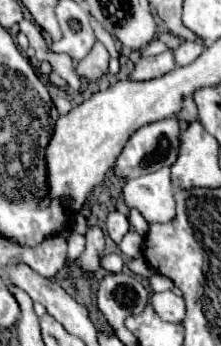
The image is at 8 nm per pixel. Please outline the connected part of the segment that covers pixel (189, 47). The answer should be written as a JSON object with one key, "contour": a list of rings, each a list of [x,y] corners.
{"contour":[[[182,41],[180,47],[174,51],[176,65],[182,67],[182,65],[192,63],[202,51],[204,51],[204,45],[202,43],[198,43],[198,41]]]}

